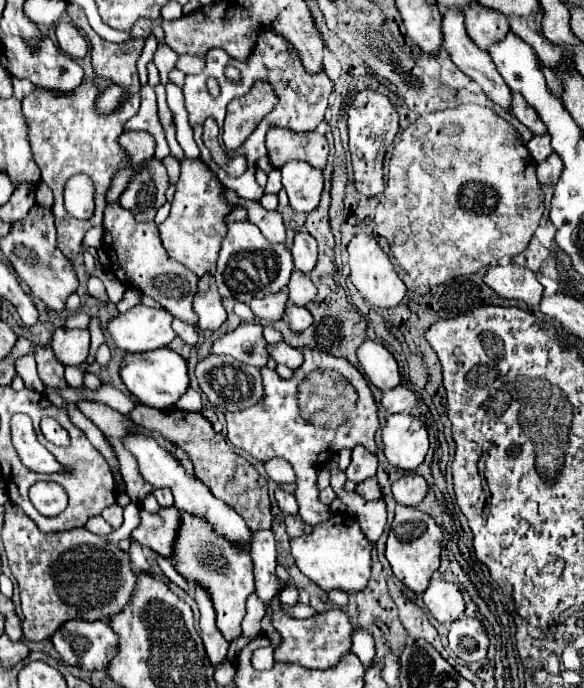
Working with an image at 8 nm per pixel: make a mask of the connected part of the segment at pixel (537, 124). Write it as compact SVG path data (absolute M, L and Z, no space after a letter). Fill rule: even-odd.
M513 92L513 104L511 104L511 108L513 108L515 118L517 118L521 124L525 124L533 134L545 134L545 132L547 132L545 124L537 118L537 112L525 102L525 98L521 98L521 94Z

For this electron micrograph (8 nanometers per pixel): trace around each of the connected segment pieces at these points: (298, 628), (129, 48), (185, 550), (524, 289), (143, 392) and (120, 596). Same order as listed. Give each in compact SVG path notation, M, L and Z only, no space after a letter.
M273 598L271 602L265 604L267 610L271 610L271 622L273 628L281 634L283 644L279 648L275 648L275 660L285 660L285 662L293 662L305 668L315 668L315 670L325 670L325 668L333 668L337 666L337 662L351 652L351 634L353 634L353 626L347 618L347 614L343 610L329 610L323 614L317 614L313 618L307 620L297 620L291 618L289 614L285 614L281 610L281 602L279 598Z
M69 4L67 6L67 14L71 18L71 22L85 32L89 46L91 46L91 58L93 58L93 68L101 78L107 78L115 84L123 84L129 86L131 92L139 90L139 78L137 78L137 70L135 70L135 60L141 54L143 42L135 40L131 44L119 46L119 44L111 44L107 40L103 40L101 36L97 36L93 32L93 28L87 22L87 16L83 12L81 6L77 4Z
M183 514L181 522L181 538L177 538L177 558L175 570L187 578L189 584L201 582L211 594L213 604L217 610L217 626L221 634L231 642L239 638L241 632L241 620L245 616L245 602L251 592L255 592L253 582L253 562L249 554L237 554L233 546L227 546L223 538L217 538L205 522L199 522L199 518L189 518Z
M517 264L489 268L485 274L485 284L489 284L499 296L523 300L529 306L539 306L543 296L543 286L539 284L537 274Z
M169 348L151 350L149 354L125 354L121 362L121 378L131 394L137 396L137 400L151 408L171 408L175 402L185 394L189 388L189 374L187 374L187 362L177 352Z
M4 504L5 515L1 532L5 554L9 560L11 574L15 576L21 592L21 606L23 606L23 636L29 642L43 642L49 640L67 620L79 618L79 620L111 620L115 614L119 614L131 600L133 590L137 586L137 574L131 568L129 556L117 546L109 544L107 538L95 536L85 528L67 530L67 532L53 532L43 534L37 530L37 524L23 514L23 510L17 510L15 504Z

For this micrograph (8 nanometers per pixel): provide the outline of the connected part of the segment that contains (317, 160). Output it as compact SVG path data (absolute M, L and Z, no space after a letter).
M273 126L267 132L267 152L275 168L281 168L289 160L305 160L315 168L327 164L327 138L317 132L293 132L289 128Z

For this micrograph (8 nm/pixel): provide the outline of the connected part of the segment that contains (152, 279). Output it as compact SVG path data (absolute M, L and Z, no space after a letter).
M117 202L105 208L103 216L103 252L109 258L109 266L115 274L115 278L125 284L131 290L143 292L151 296L155 302L159 302L163 308L167 308L175 318L197 324L197 314L193 312L193 296L197 292L197 276L191 270L185 270L179 262L173 262L161 244L159 230L155 222L137 222L135 216L121 208Z

